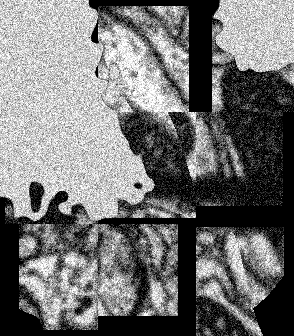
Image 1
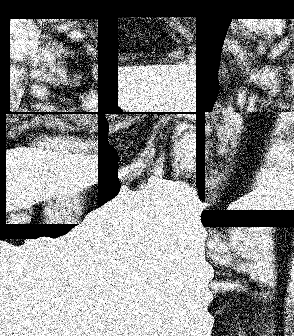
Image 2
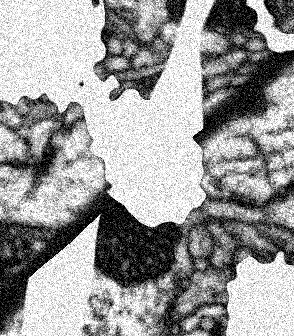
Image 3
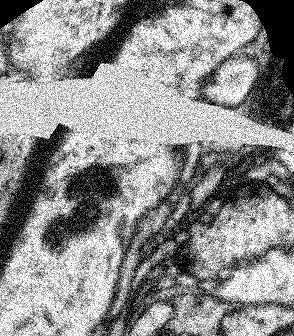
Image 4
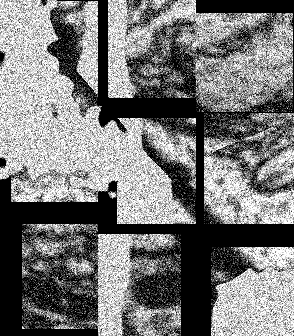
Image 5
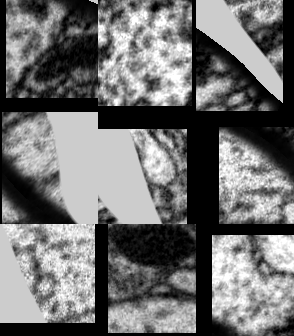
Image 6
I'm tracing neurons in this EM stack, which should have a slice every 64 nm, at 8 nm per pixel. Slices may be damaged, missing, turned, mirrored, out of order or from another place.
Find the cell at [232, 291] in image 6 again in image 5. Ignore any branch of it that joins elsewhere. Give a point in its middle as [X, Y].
[274, 71]

